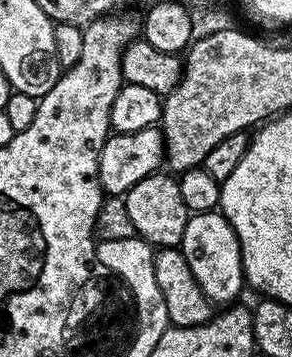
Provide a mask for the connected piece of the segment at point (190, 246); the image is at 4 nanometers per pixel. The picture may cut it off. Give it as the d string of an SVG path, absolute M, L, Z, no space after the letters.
M220 211L192 213L184 227L179 247L195 280L209 300L221 306L236 301L234 299L245 288L241 247L234 228Z

